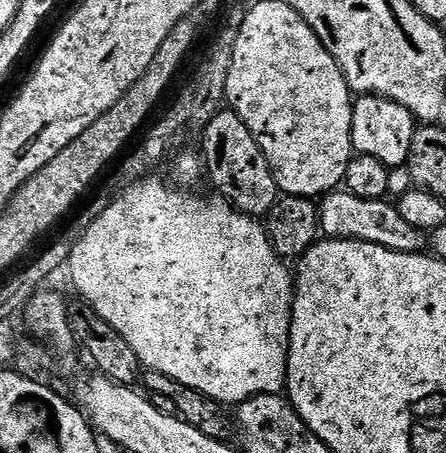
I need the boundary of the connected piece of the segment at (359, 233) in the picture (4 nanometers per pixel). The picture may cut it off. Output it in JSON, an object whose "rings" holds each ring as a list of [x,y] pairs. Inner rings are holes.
{"rings":[[[338,189],[328,194],[326,201],[327,229],[330,236],[372,241],[391,248],[393,252],[408,255],[422,254],[422,249],[427,245],[428,234],[417,227],[409,227],[409,223],[405,223],[405,219],[401,219],[398,208],[392,202],[390,205],[390,200],[367,200],[348,189]]]}

